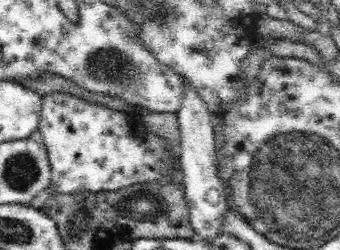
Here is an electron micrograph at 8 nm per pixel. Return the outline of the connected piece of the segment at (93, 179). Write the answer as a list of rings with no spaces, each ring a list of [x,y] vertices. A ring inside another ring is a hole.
[[[61,92],[42,96],[41,115],[38,130],[48,152],[51,166],[51,184],[55,194],[72,194],[77,192],[97,193],[117,191],[118,189],[163,179],[169,171],[173,158],[169,158],[168,149],[164,148],[161,138],[147,131],[145,124],[137,125],[136,117],[125,112],[113,111],[109,106],[89,103],[85,99]]]

